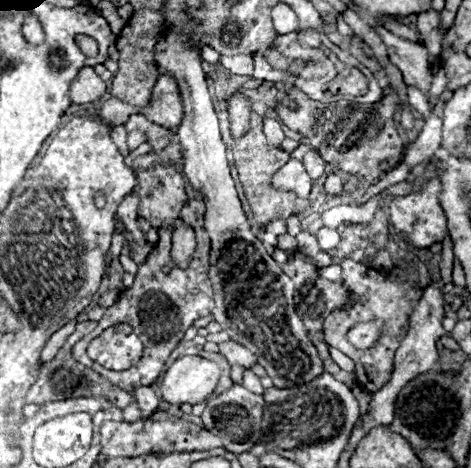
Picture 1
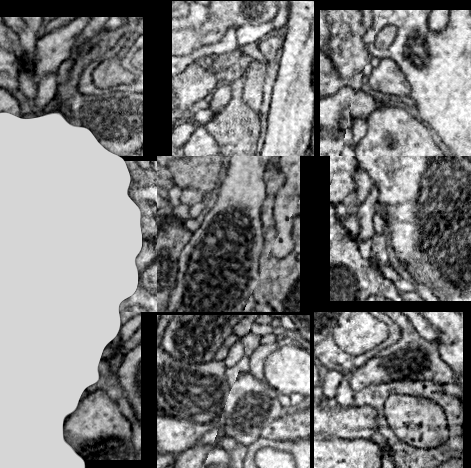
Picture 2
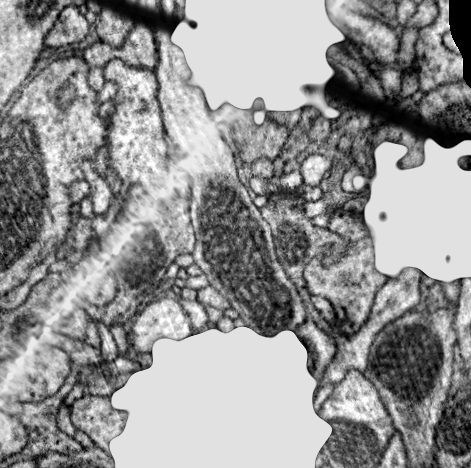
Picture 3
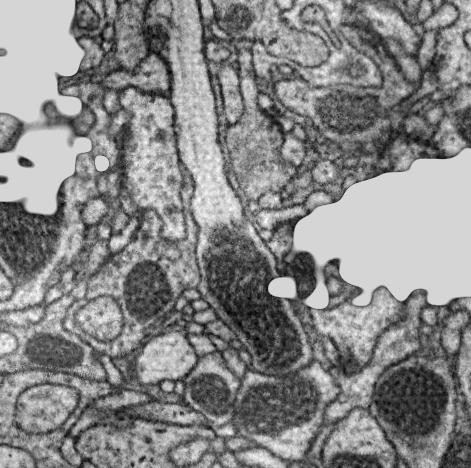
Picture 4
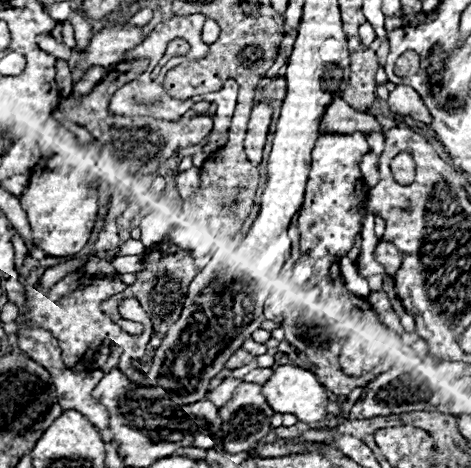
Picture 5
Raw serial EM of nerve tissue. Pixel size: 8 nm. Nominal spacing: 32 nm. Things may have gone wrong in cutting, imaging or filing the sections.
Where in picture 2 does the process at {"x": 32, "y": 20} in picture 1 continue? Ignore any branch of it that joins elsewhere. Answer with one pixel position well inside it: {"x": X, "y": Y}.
{"x": 438, "y": 18}

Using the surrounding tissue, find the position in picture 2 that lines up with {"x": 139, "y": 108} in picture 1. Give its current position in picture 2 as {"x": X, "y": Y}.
{"x": 343, "y": 81}

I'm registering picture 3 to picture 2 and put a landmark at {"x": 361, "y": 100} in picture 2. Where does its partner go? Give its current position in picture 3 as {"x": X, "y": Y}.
{"x": 95, "y": 52}

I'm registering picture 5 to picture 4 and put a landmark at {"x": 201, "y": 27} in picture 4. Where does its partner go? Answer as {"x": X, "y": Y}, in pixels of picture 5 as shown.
{"x": 290, "y": 68}

